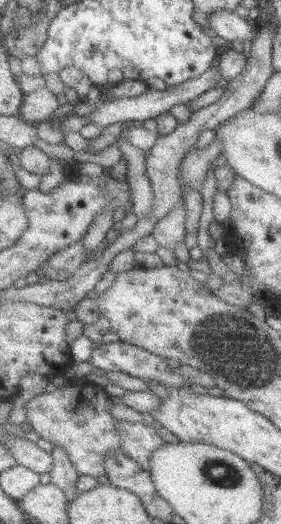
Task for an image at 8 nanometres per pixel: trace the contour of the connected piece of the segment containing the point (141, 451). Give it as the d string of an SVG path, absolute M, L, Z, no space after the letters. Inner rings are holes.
M148 419L140 423L117 420L117 424L122 451L150 471L153 451L168 443L157 435L157 431L149 425Z

